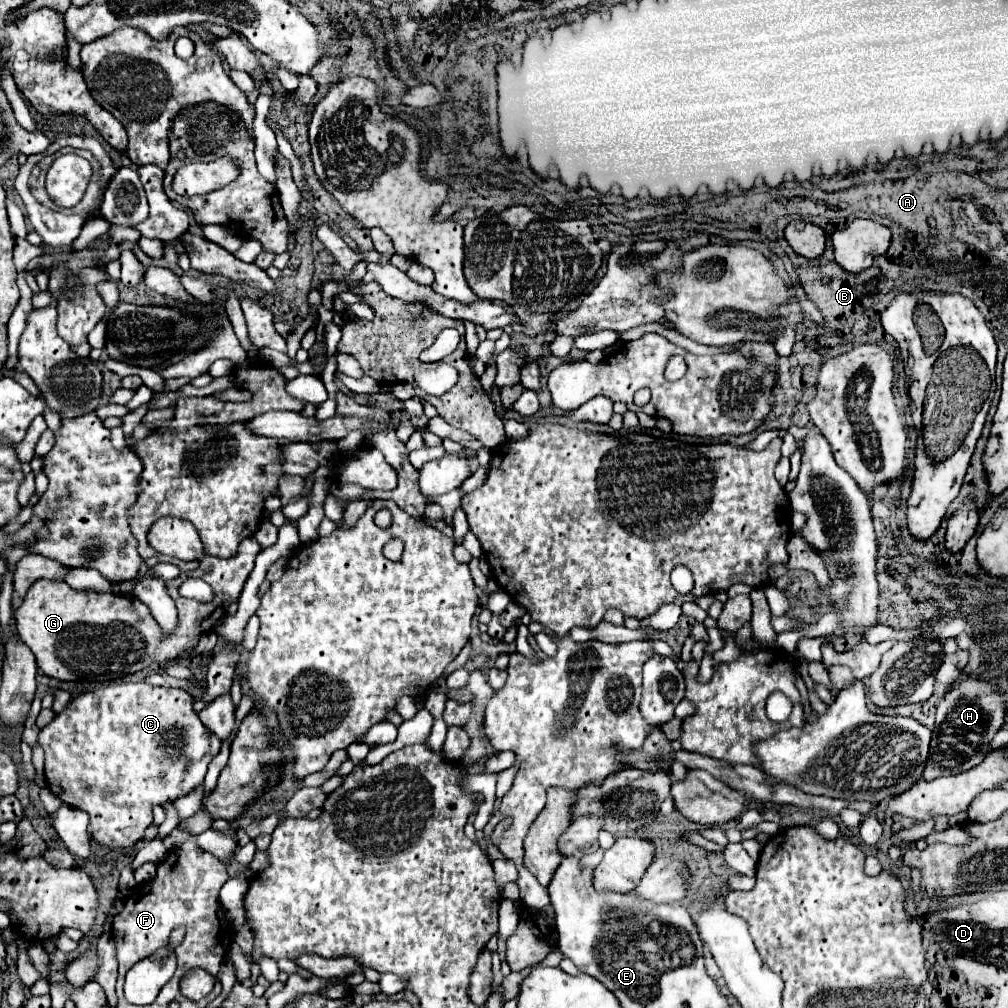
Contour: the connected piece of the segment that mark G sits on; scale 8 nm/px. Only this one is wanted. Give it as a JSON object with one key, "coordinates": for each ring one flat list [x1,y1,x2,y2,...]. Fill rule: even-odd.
{"coordinates":[[246,538,238,546,236,558,212,558,204,556,200,566,192,572,182,572,178,578,166,583,167,590,178,608,178,628,174,634,164,636,154,616,148,612,148,606,134,596,118,596,114,592,96,594,96,592,80,592,72,590,66,582,58,580,36,580,26,596,24,604,14,612,18,636,22,642,34,652,38,668,48,676,62,682,108,682,118,680,128,674,140,672,154,662,168,662,178,658,182,652,190,652,196,648,198,638,202,634,202,624,214,614,218,622,224,618,228,606,238,600,244,582,254,568,254,558,260,552,260,544,256,538],[186,578,200,578,214,588,212,602,198,602,190,598,182,598,178,588],[76,624,92,624,104,626,106,630,78,630],[118,624,126,624,128,628,112,628]]}

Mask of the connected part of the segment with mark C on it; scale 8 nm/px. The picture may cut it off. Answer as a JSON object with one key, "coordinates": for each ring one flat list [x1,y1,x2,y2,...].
{"coordinates":[[138,682,138,684,108,684,108,686,102,686,98,690,92,690,92,692,86,692,86,694,80,694,76,698,72,698,66,708,54,716,54,720,40,730,38,734,38,742,40,746,44,748,46,752,46,784,50,786,50,790,62,800,66,802,68,806,72,808,78,808,78,810,84,810,88,812,90,816,90,832,92,832,92,838,96,842,100,842,102,846,106,848,130,848,134,846,142,836,144,836,144,830,152,824,152,806,154,804,164,804,168,800,176,800,184,794,188,794,190,790,194,790,198,784,204,782,204,774,206,774,206,768,212,760,212,754,208,752,208,746,210,746,210,732,204,728,204,724,200,722,198,714,192,710,192,696,180,688,154,688,146,682]]}

